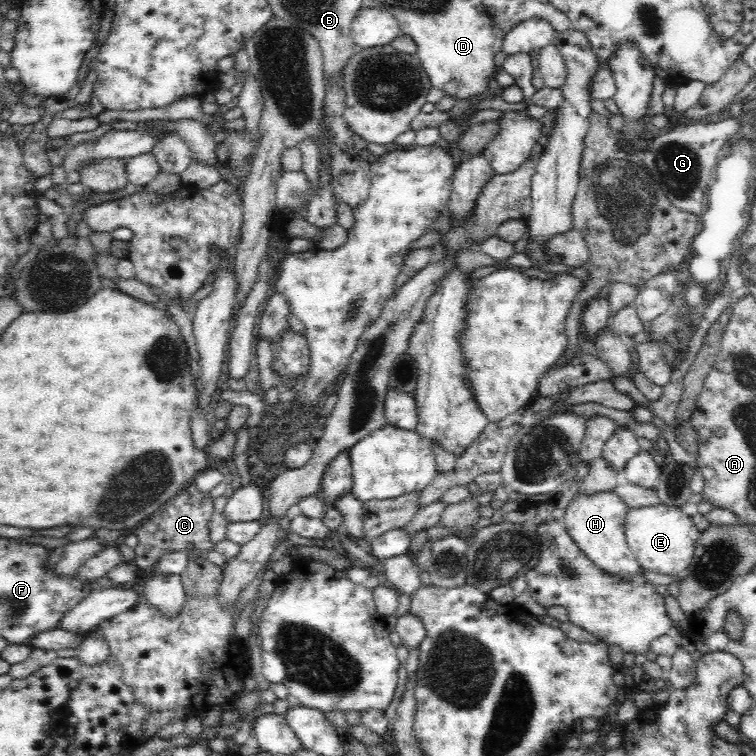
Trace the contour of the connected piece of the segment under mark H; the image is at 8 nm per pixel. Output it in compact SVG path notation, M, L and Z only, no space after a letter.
M614 490L578 494L566 506L562 522L582 552L600 569L606 573L623 576L624 581L631 581L633 574L642 569L626 540L625 525L629 507L622 500Z

